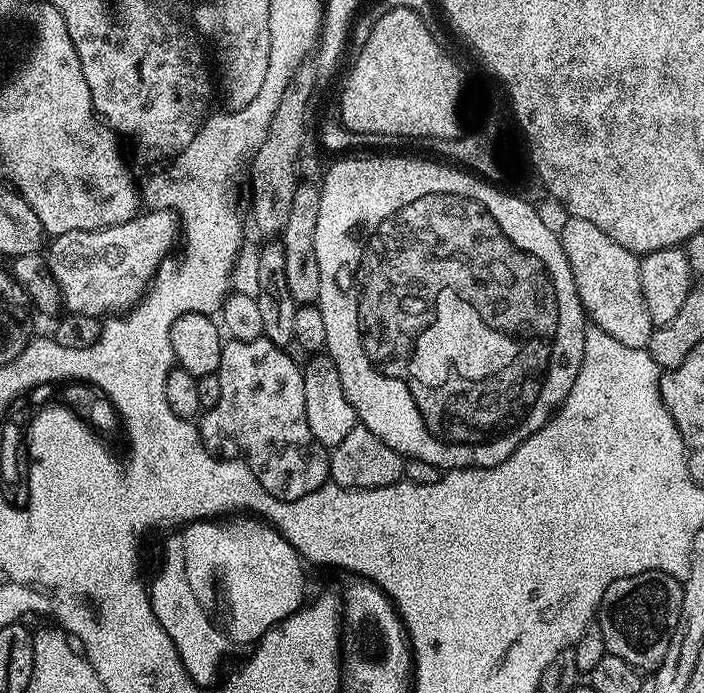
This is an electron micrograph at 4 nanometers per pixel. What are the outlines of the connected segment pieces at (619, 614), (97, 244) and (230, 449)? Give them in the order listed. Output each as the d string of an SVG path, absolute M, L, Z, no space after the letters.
M643 572L634 574L630 578L618 578L614 582L610 582L606 594L602 594L598 613L602 638L608 647L607 655L622 658L641 670L656 669L662 662L662 658L666 658L666 650L670 646L674 626L678 626L678 614L682 610L683 593L683 583L665 572Z
M148 210L145 213L145 216L144 213L137 215L136 219L127 220L125 224L113 228L95 228L89 232L78 230L70 234L62 234L47 245L48 270L54 282L58 282L63 307L69 313L77 312L97 318L120 314L131 309L132 305L137 304L141 296L147 292L149 284L160 269L161 262L171 253L168 251L171 250L172 243L175 240L177 243L178 217L171 210Z
M263 338L254 341L229 339L222 350L219 377L222 390L218 406L207 409L199 417L198 427L202 442L209 452L226 460L242 460L262 482L262 486L279 500L306 498L323 484L329 483L329 449L323 448L310 434L310 422L306 422L306 394L301 365L288 357L285 349Z

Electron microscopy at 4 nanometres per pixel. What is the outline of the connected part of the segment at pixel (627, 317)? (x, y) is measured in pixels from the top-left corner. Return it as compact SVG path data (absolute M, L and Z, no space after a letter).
M577 216L565 219L565 221L564 229L559 229L558 232L560 244L564 247L564 253L578 290L580 305L584 307L587 319L595 327L606 330L606 334L610 334L610 338L618 338L618 342L622 342L622 346L647 348L654 325L650 318L650 310L646 310L646 302L642 298L640 256L626 246L614 242L614 238L610 238L605 232L598 230L598 226L594 226L594 222L586 222Z

